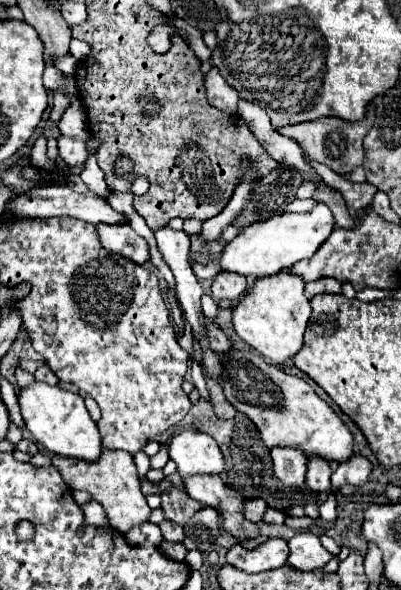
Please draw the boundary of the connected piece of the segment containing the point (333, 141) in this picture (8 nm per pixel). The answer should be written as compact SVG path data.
M372 102L368 106L362 122L348 122L348 120L336 118L336 116L324 116L324 118L318 118L312 122L300 122L300 124L278 128L278 132L288 138L294 138L304 148L308 158L330 166L338 174L350 174L354 166L362 166L362 160L364 160L362 140L370 132L370 126L374 124L374 116L376 116L376 106Z

